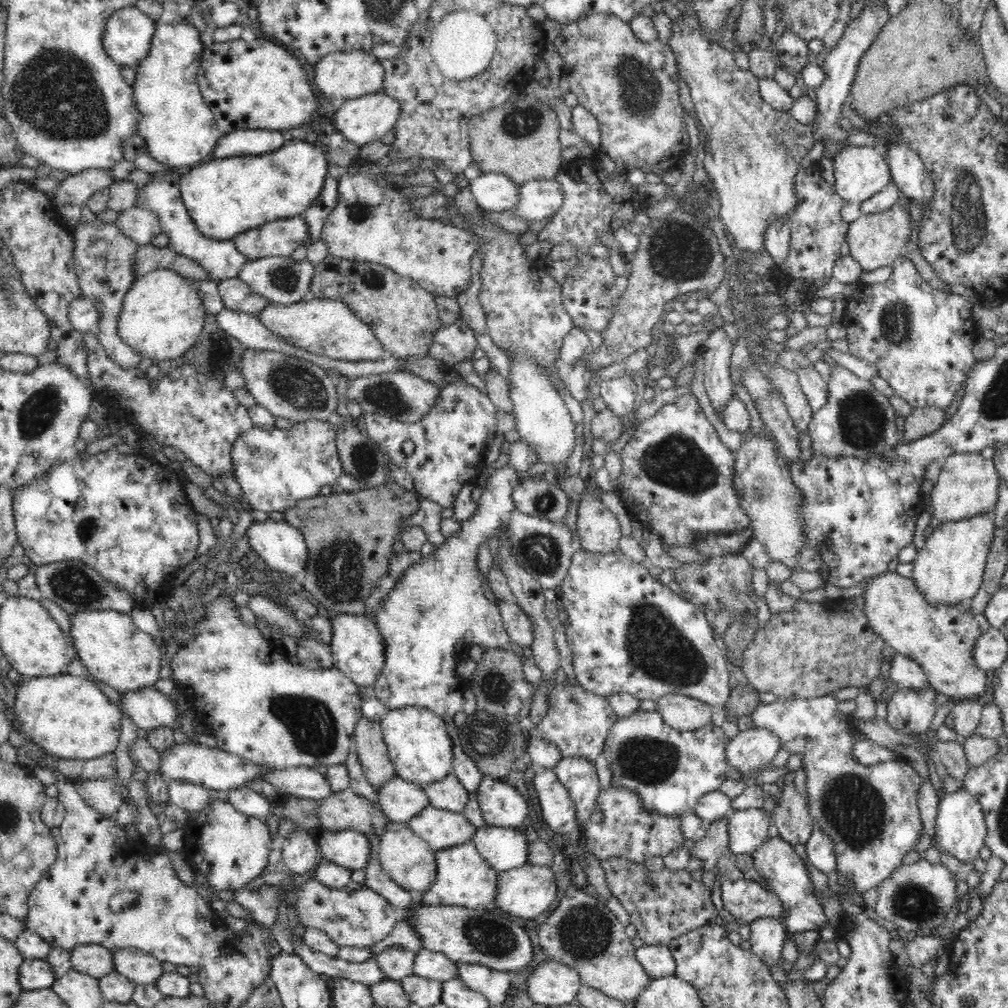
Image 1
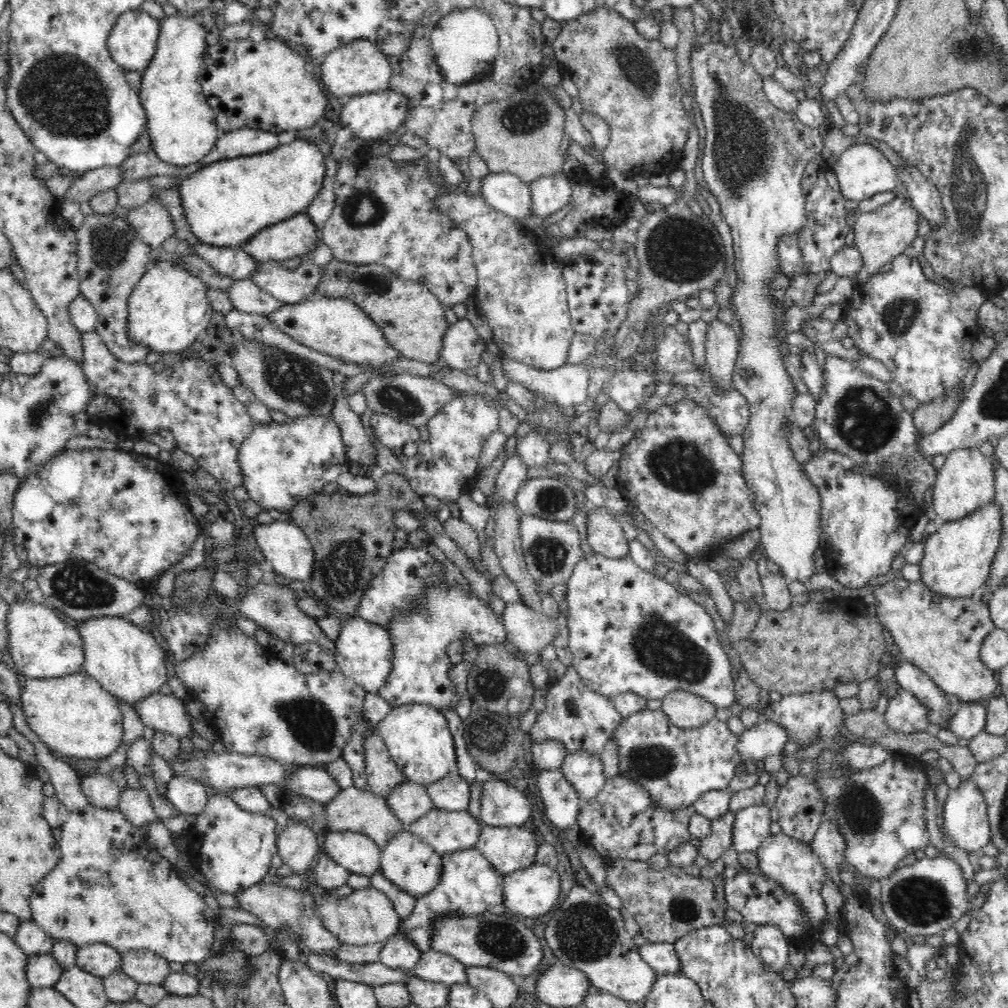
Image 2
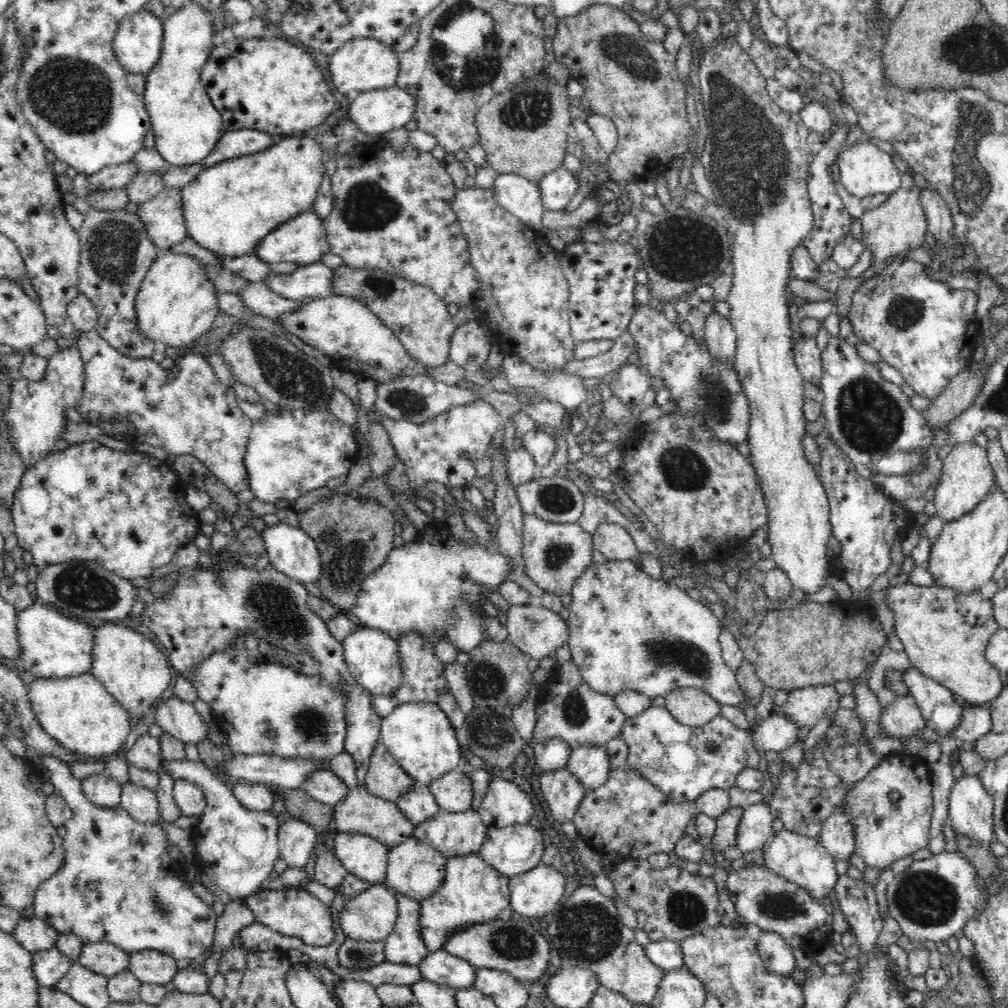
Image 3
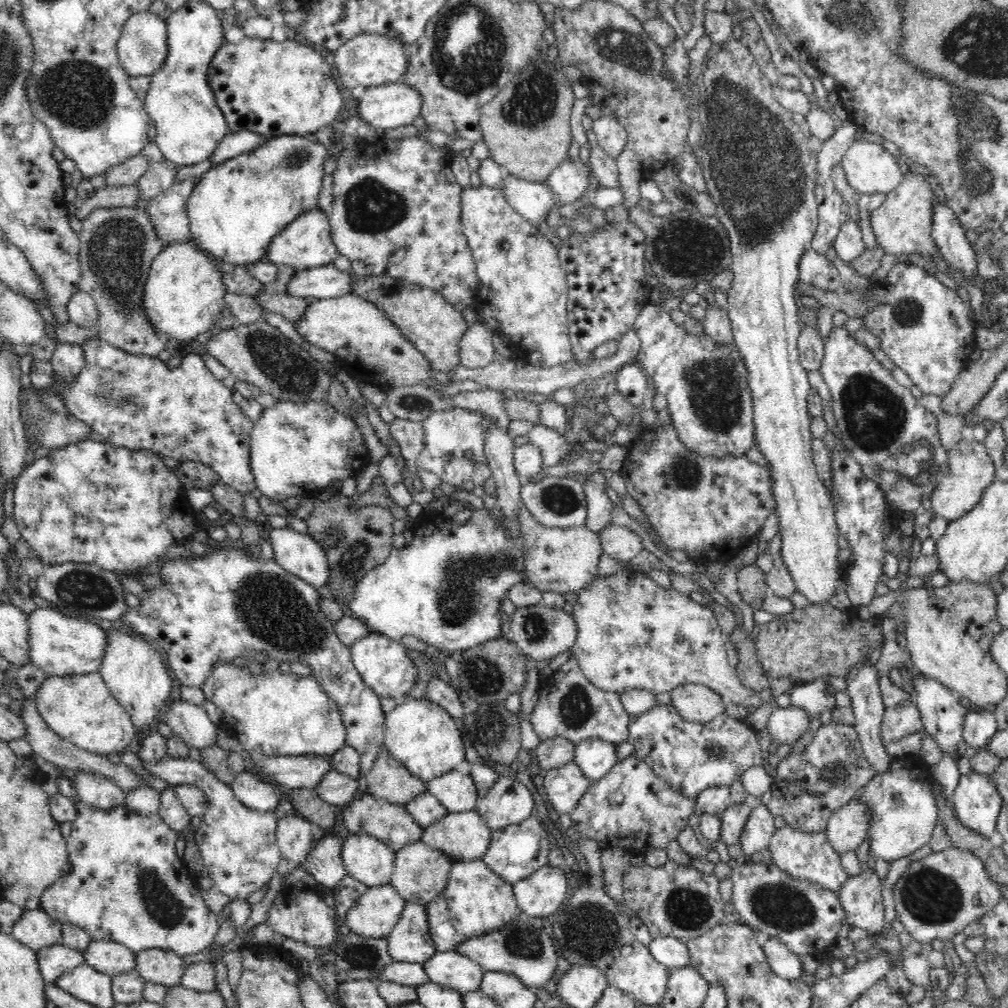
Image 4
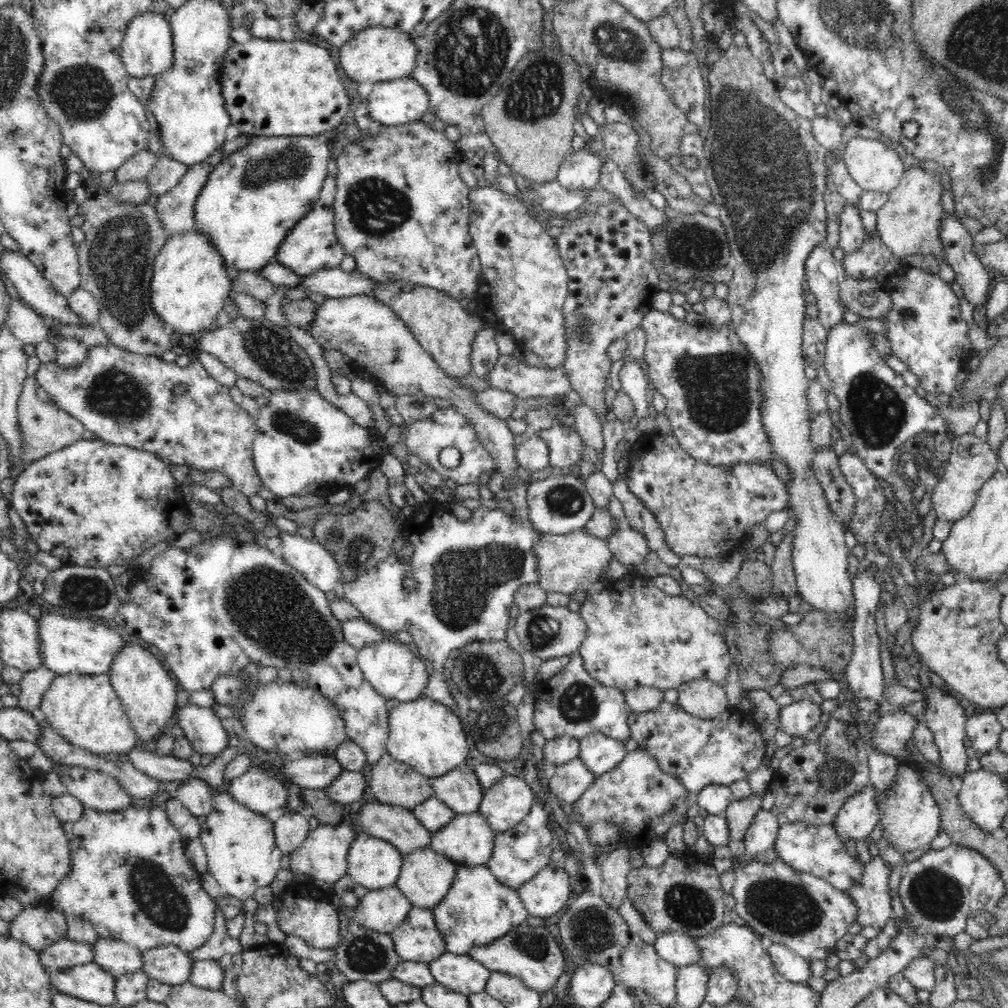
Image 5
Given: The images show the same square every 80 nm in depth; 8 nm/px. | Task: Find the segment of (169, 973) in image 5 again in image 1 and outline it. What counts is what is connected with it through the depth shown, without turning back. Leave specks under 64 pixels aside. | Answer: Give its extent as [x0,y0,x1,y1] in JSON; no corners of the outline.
[113,947,164,984]

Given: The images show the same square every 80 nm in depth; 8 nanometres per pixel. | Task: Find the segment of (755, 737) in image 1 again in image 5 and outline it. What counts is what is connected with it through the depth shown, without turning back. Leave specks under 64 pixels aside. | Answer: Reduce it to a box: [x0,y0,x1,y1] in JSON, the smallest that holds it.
[774,700,825,738]

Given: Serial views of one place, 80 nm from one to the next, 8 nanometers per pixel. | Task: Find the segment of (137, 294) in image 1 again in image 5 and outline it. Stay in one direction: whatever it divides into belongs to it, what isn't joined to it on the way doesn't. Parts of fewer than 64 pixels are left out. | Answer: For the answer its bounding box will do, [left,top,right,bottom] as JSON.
[150,228,232,336]

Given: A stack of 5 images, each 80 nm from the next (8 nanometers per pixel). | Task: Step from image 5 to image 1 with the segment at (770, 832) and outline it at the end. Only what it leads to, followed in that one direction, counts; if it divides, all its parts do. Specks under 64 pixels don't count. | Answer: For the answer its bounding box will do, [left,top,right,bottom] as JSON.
[729,808,770,854]

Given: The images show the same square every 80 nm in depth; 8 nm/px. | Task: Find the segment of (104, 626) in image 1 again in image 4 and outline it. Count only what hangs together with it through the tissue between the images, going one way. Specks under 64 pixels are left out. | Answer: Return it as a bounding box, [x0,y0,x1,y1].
[98,627,172,732]

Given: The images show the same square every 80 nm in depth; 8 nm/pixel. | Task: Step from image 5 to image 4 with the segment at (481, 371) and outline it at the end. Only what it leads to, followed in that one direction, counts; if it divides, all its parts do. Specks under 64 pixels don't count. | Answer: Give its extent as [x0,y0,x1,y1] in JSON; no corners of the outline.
[458,323,496,369]

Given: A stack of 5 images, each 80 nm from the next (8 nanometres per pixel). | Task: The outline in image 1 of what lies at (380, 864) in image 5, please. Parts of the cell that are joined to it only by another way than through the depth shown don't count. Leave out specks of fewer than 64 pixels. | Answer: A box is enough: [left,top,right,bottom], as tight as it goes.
[316,829,371,870]

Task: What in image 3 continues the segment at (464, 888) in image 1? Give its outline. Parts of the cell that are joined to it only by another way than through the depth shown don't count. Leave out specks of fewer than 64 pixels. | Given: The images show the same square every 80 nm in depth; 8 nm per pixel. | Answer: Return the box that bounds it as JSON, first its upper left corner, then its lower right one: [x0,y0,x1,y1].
[419,853,511,953]

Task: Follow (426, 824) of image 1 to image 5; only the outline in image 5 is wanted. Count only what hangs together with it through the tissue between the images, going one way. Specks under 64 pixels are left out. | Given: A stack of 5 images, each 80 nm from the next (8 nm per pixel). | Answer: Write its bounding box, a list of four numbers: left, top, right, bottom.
[431,812,497,865]

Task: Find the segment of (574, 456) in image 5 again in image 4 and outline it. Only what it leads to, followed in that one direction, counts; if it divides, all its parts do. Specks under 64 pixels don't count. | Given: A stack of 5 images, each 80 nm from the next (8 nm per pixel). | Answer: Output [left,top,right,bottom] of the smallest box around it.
[527,425,576,467]

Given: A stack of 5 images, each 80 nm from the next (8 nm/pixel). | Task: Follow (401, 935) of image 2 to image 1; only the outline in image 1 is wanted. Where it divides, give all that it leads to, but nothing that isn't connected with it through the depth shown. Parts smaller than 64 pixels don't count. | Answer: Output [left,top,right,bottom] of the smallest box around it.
[375,946,416,981]

